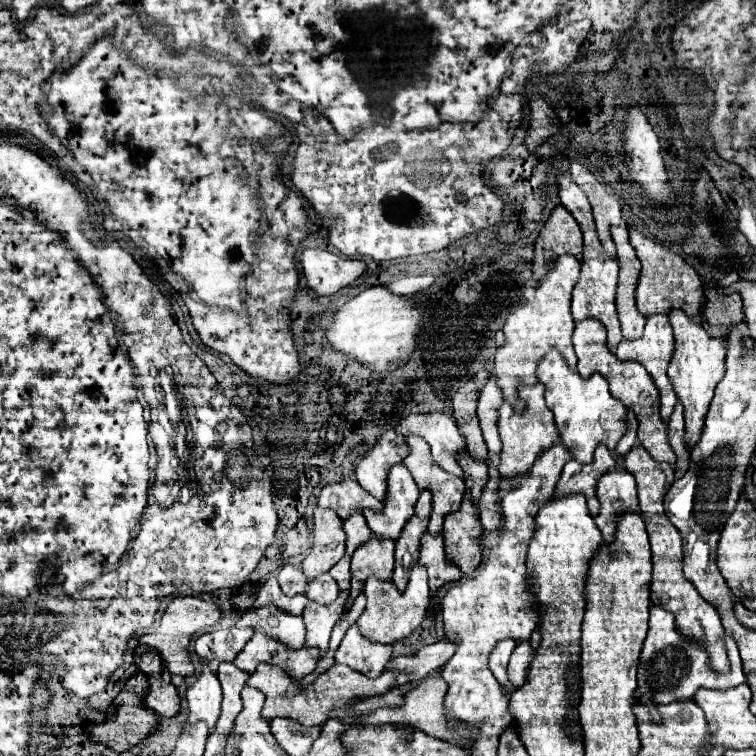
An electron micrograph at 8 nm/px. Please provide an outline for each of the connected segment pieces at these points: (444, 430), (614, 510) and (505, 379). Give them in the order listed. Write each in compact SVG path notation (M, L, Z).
M443 412L433 414L411 414L399 422L395 428L401 436L417 434L427 440L433 452L433 460L449 474L463 478L463 470L457 464L457 454L465 450L465 440L457 430L453 416Z
M621 468L607 472L597 484L597 498L601 502L601 514L595 518L595 524L601 530L605 544L611 544L611 540L615 540L617 518L627 512L641 514L635 478Z
M561 256L549 276L539 282L533 304L523 304L521 308L517 308L503 326L505 342L501 348L497 348L495 354L495 378L499 390L503 392L503 400L509 402L515 412L523 412L525 408L523 400L517 394L517 388L521 384L535 386L539 382L535 376L537 364L551 348L561 352L571 370L575 370L577 366L577 356L571 344L571 334L575 328L575 322L571 318L571 290L579 280L579 266L579 260L575 260L573 256Z

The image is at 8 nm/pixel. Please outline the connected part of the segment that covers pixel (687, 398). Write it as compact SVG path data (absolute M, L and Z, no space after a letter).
M673 310L669 314L669 320L673 326L673 334L675 334L675 354L673 354L673 360L669 364L667 376L673 384L673 390L679 398L679 402L683 404L683 410L685 410L685 444L689 448L693 448L701 438L707 408L709 408L709 402L713 398L713 390L725 374L727 344L723 338L707 336L703 326L695 320L689 320L689 316L685 312Z

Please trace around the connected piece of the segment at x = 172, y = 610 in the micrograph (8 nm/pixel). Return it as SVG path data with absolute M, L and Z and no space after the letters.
M179 596L179 598L173 598L169 602L169 608L165 610L163 614L163 622L161 626L157 628L157 632L153 634L145 634L141 636L141 644L147 644L147 646L153 646L159 650L159 654L163 656L163 660L167 662L167 668L171 674L179 674L179 676L191 676L195 674L195 668L193 668L193 662L189 658L189 642L195 634L199 634L201 630L213 626L217 620L221 618L221 608L213 602L205 602L201 598L195 598L195 596Z

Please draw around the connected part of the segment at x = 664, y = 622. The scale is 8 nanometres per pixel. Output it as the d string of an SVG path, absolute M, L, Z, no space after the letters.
M651 606L651 630L647 632L647 638L643 642L643 652L639 658L635 698L639 700L643 694L651 694L651 700L655 704L669 704L673 700L693 698L699 688L727 690L727 688L735 688L735 686L743 684L745 674L741 670L741 658L737 652L737 644L733 638L725 636L725 646L727 646L727 656L731 662L731 672L727 672L727 674L711 672L707 652L703 650L703 646L685 640L677 632L675 618L671 612L663 610L661 606Z

